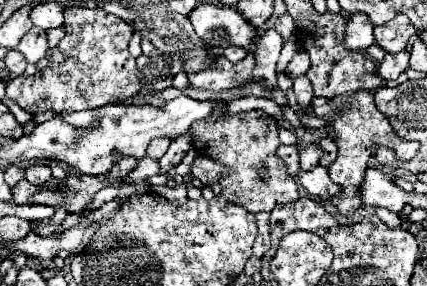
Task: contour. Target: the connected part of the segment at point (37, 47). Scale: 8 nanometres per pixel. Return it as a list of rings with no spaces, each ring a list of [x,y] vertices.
[[[34,27],[28,35],[24,35],[16,47],[28,63],[38,63],[40,59],[44,59],[46,51],[48,51],[48,41],[46,41],[46,33],[38,27]]]

